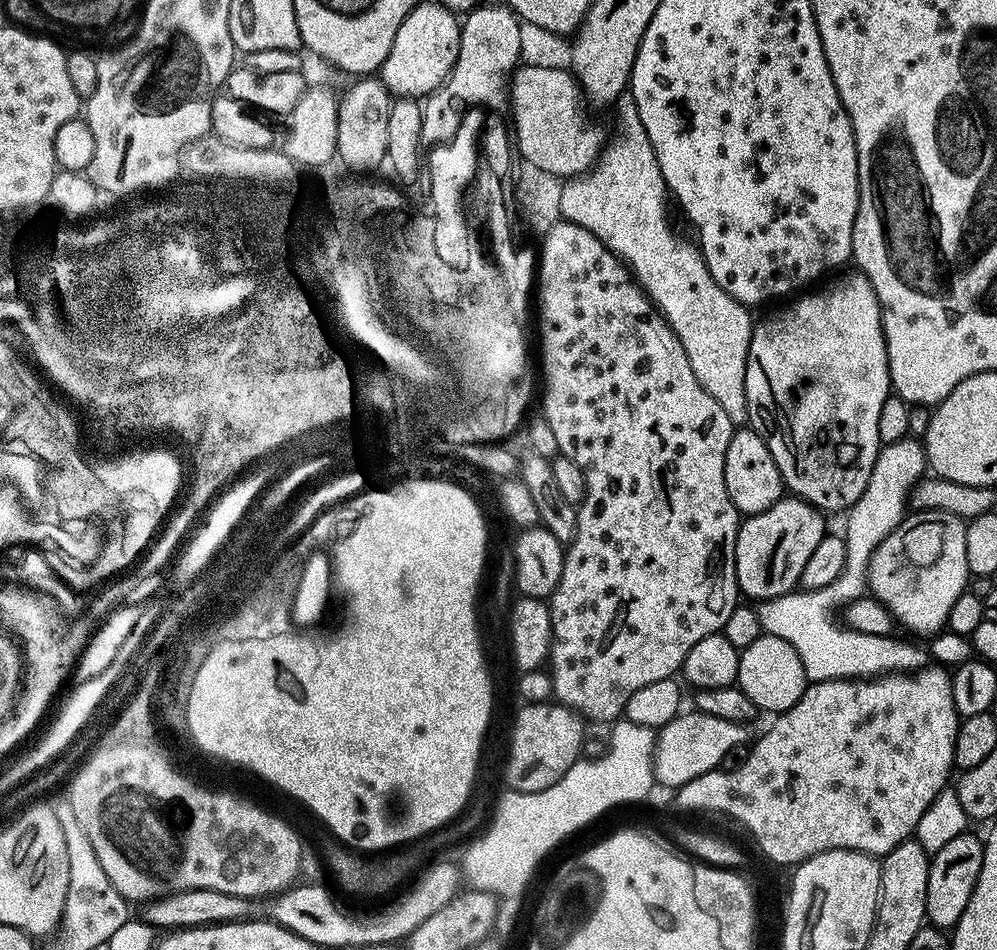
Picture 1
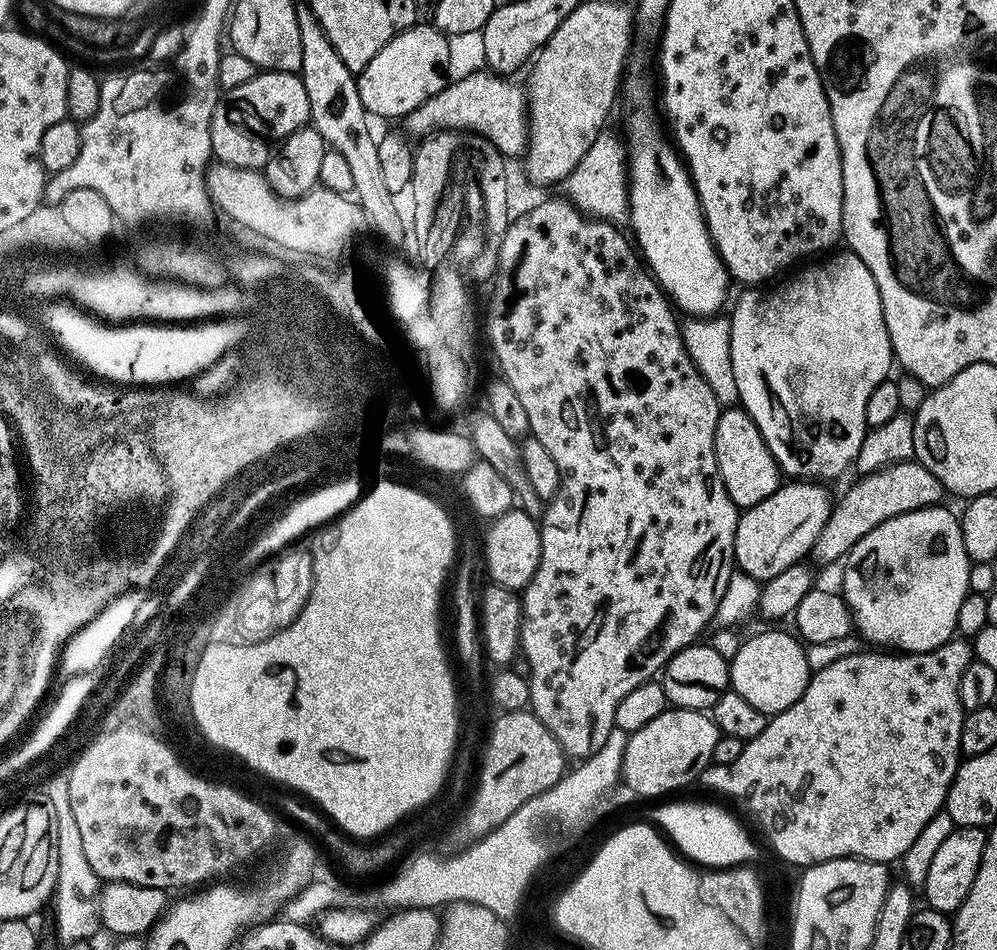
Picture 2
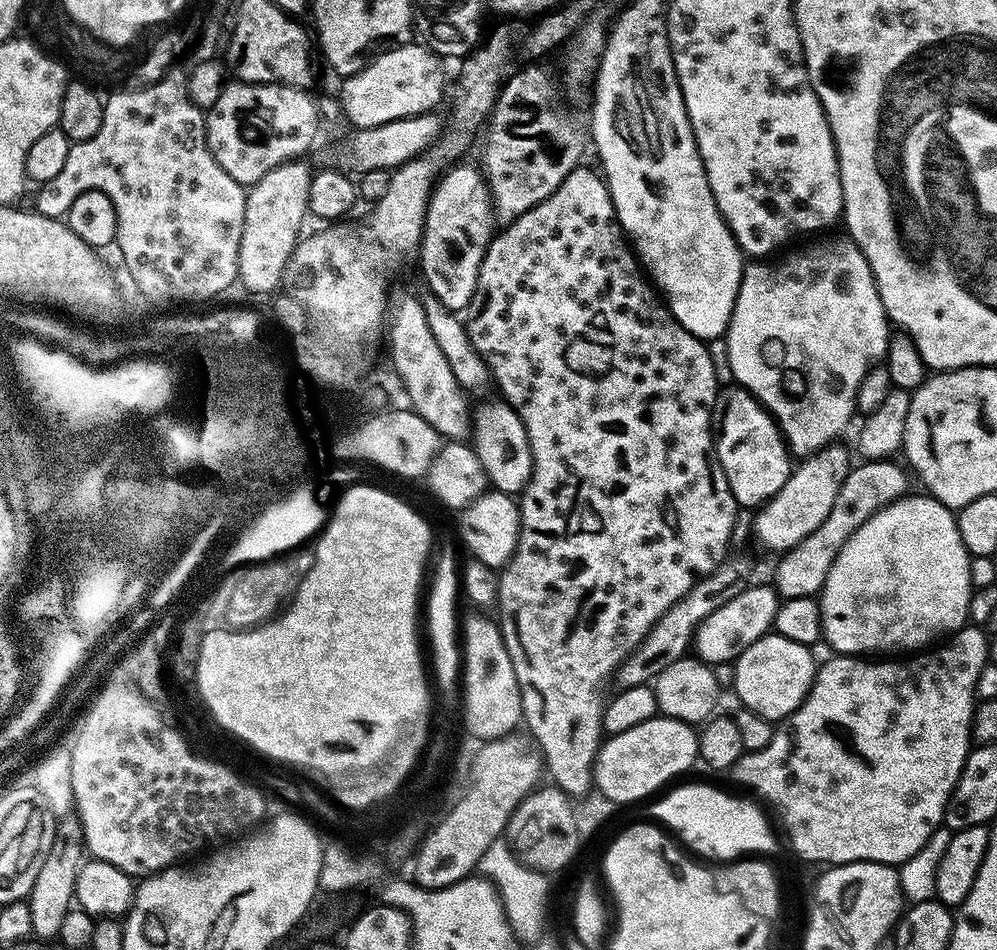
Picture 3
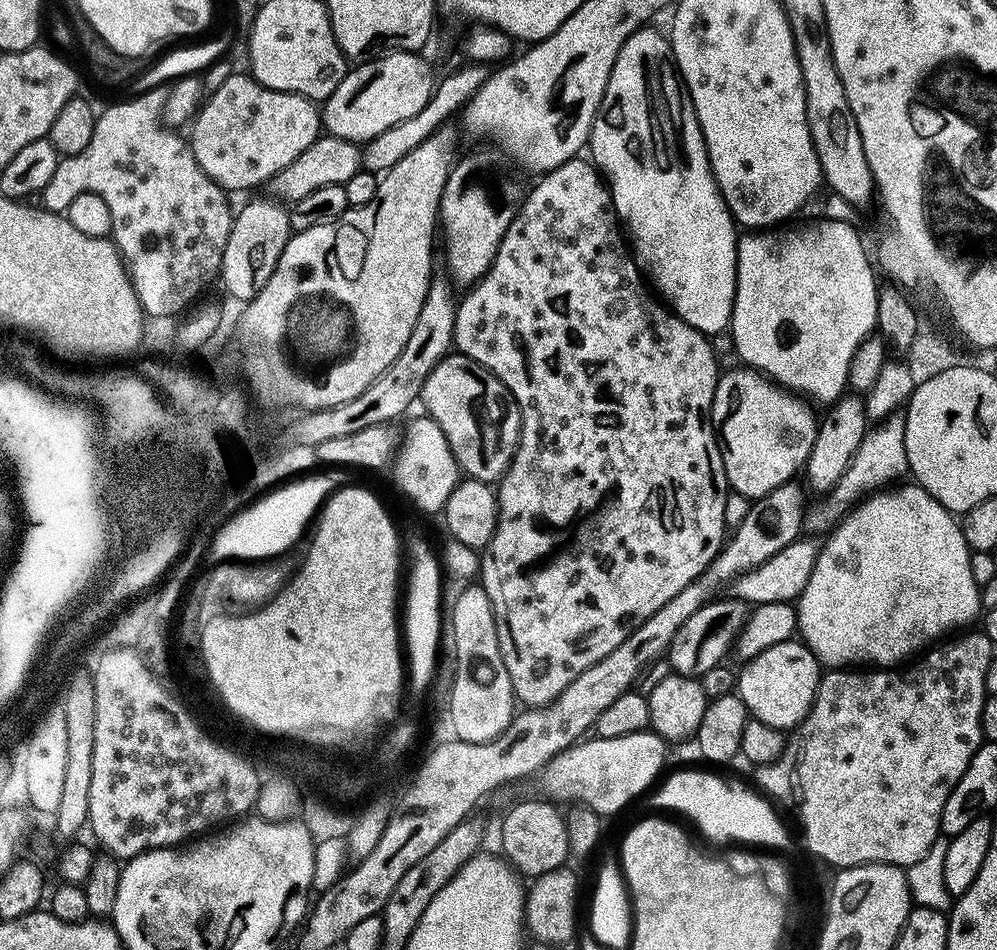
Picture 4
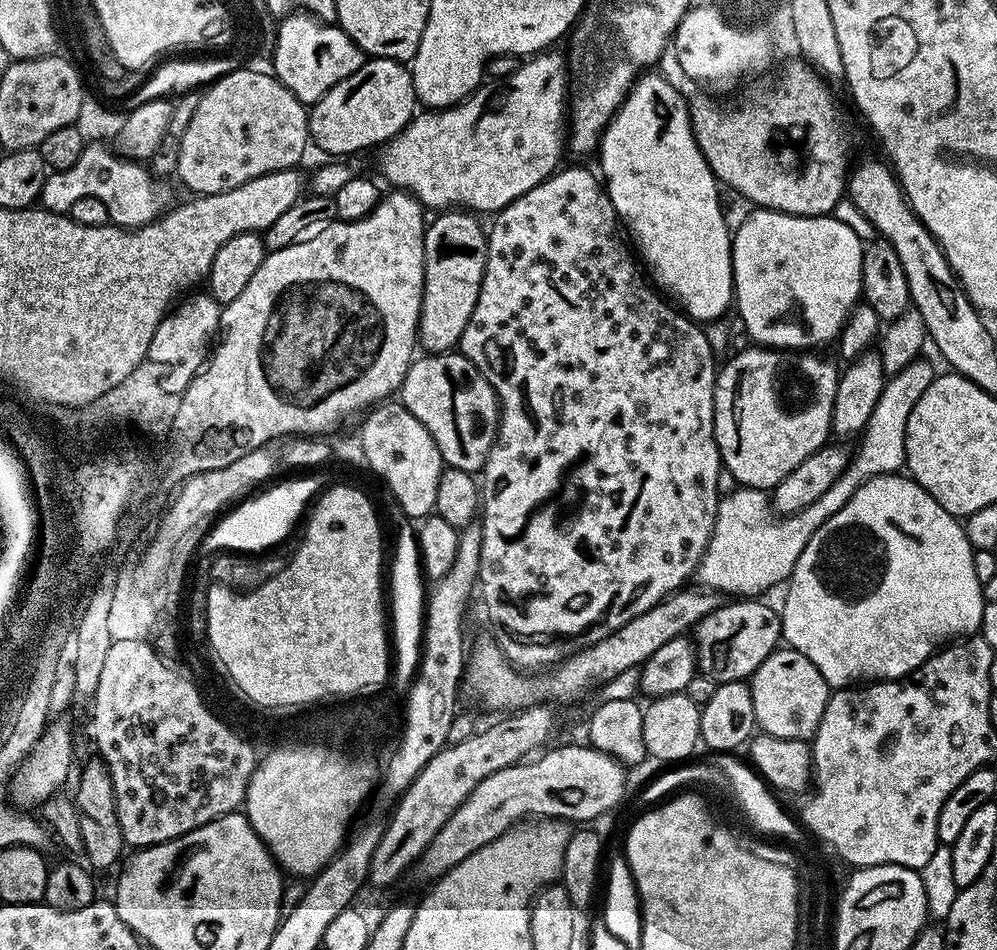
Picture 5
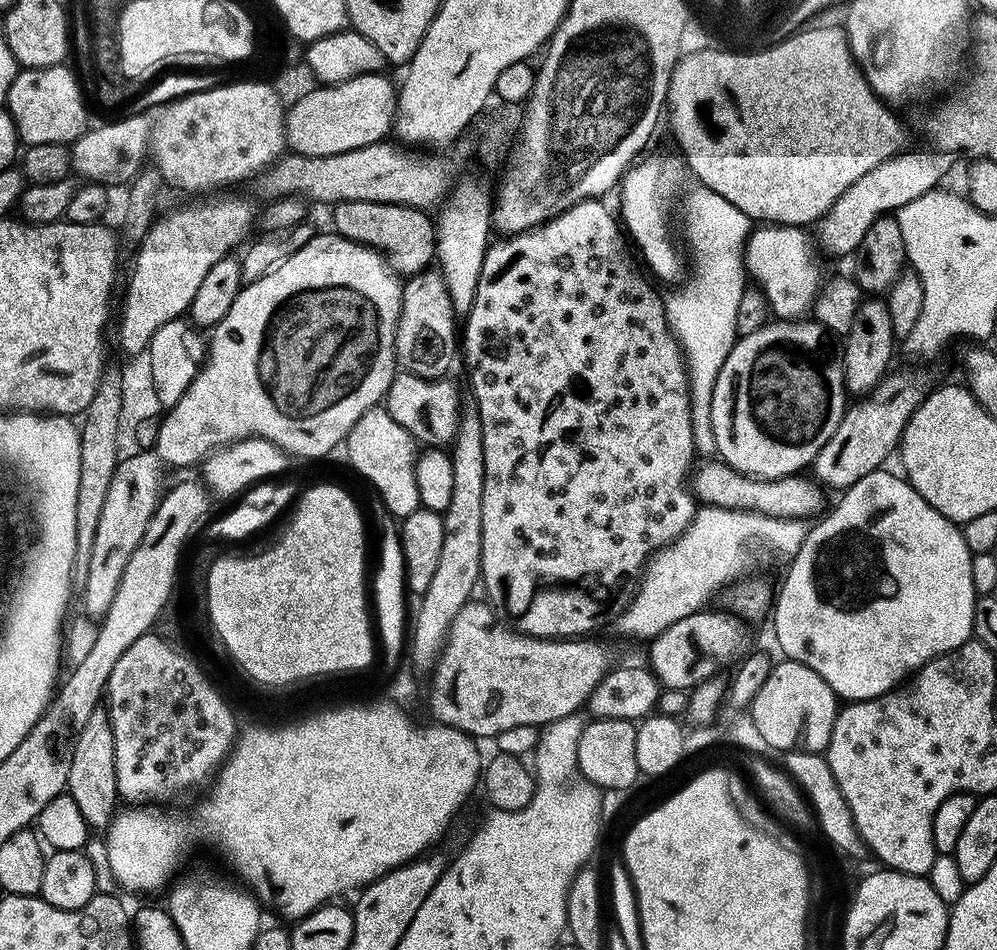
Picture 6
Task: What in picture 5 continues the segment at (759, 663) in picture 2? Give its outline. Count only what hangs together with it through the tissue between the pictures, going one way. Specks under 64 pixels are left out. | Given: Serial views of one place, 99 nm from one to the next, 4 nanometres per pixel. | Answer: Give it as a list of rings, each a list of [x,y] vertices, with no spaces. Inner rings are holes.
[[[787,646],[777,647],[750,677],[750,687],[761,733],[768,733],[774,738],[811,741],[818,730],[818,722],[822,722],[830,685],[806,654],[798,654],[798,650]]]

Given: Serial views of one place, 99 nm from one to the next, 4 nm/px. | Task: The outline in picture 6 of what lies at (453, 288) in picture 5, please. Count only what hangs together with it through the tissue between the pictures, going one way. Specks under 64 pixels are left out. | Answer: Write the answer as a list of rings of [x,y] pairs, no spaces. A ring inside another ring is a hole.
[[[436,270],[417,272],[402,288],[400,317],[396,323],[397,361],[415,376],[421,376],[424,380],[438,380],[449,375],[456,352],[458,356],[458,313],[452,308],[452,299],[444,284],[444,277]]]

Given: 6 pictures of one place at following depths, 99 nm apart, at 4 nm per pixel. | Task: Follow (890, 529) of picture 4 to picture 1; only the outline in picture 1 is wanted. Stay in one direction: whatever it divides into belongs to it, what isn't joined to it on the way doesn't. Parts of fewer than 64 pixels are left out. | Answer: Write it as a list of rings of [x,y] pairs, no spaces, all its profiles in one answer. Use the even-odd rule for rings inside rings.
[[[936,508],[905,515],[900,525],[877,546],[866,577],[871,595],[887,606],[893,621],[925,638],[947,625],[950,610],[969,587],[969,581],[965,521]]]

